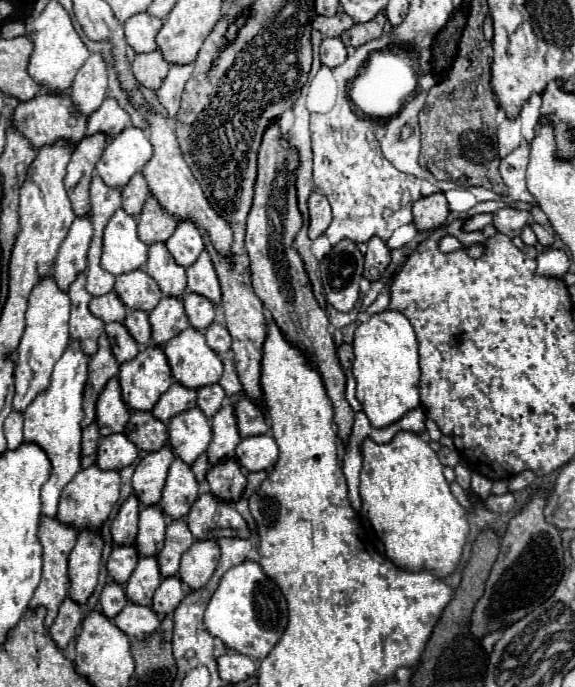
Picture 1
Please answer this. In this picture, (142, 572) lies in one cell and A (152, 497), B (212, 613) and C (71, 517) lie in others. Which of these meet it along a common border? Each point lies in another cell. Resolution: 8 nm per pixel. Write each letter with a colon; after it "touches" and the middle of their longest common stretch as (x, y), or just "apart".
A: apart
B: apart
C: apart

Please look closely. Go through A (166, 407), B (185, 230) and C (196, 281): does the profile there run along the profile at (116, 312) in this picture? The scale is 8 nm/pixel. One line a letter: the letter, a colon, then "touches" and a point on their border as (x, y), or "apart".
A: apart
B: apart
C: apart

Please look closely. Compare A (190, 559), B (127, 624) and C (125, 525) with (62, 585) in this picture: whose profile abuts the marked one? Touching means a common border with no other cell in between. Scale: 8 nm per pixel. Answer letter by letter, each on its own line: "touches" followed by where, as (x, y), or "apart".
A: apart
B: apart
C: apart

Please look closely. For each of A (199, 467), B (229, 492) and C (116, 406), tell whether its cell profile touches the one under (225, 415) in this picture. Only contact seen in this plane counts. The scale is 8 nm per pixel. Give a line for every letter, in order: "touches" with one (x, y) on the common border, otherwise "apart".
A: touches (207, 459)
B: touches (222, 461)
C: apart

